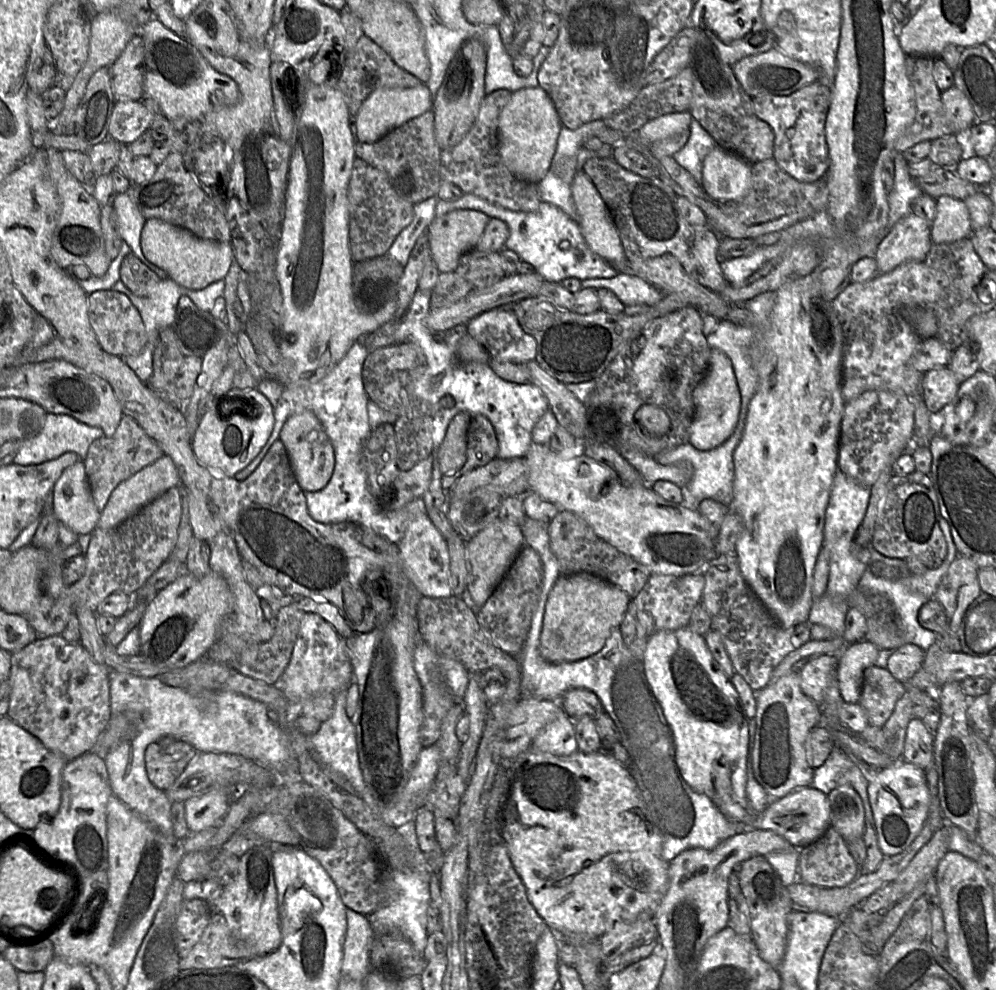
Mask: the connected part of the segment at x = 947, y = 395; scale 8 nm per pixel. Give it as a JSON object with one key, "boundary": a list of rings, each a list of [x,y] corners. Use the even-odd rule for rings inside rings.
{"boundary":[[[936,368],[924,373],[922,397],[928,411],[940,417],[940,413],[956,396],[960,381],[948,368]]]}

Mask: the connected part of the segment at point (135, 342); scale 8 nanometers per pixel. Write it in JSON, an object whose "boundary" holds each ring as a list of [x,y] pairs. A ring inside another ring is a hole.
{"boundary":[[[100,290],[88,295],[90,326],[100,347],[107,353],[127,358],[139,355],[147,343],[147,334],[138,309],[129,298],[115,290]]]}

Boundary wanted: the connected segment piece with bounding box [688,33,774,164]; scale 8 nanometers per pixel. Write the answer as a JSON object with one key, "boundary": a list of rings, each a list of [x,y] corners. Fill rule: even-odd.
{"boundary":[[[701,33],[693,45],[688,67],[693,73],[693,94],[689,112],[719,147],[751,164],[773,158],[772,129],[755,114],[752,98],[738,82],[732,67],[722,61],[716,46],[705,33]]]}

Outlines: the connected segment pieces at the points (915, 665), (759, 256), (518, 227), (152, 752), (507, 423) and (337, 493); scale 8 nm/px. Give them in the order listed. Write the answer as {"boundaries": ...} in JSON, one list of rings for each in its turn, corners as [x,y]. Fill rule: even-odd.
{"boundaries":[[[[908,643],[892,652],[888,659],[888,671],[903,684],[908,684],[914,674],[922,667],[925,650],[921,645]]],[[[763,246],[747,256],[725,259],[721,262],[721,269],[729,284],[742,284],[767,263],[776,261],[781,257],[764,258]]],[[[463,193],[454,201],[438,199],[435,217],[457,209],[481,211],[489,218],[495,217],[504,221],[509,228],[504,247],[515,251],[521,260],[531,263],[545,279],[536,296],[547,297],[561,308],[569,309],[574,303],[574,293],[560,284],[563,279],[612,278],[618,274],[617,269],[591,251],[576,220],[551,203],[542,202],[533,212],[513,211],[474,194]]],[[[173,741],[167,746],[151,743],[145,750],[147,776],[155,787],[166,791],[183,773],[197,750],[184,741]]],[[[418,290],[400,319],[394,319],[378,329],[389,333],[398,343],[418,345],[424,353],[424,365],[418,369],[413,392],[430,406],[433,447],[439,447],[442,443],[451,419],[459,412],[467,412],[471,418],[481,414],[493,425],[499,445],[497,458],[524,457],[533,443],[532,430],[535,424],[550,409],[545,395],[532,383],[503,380],[488,364],[461,361],[457,356],[457,345],[466,333],[465,326],[457,326],[442,334],[429,330],[425,323],[430,311],[429,304],[430,292]]],[[[358,340],[347,350],[344,357],[320,380],[291,381],[284,385],[284,391],[274,407],[275,423],[272,433],[263,448],[270,448],[279,439],[280,432],[287,420],[294,414],[310,411],[321,423],[334,450],[334,469],[329,482],[319,491],[304,492],[309,515],[323,524],[353,522],[364,526],[398,543],[408,523],[416,515],[425,513],[421,498],[412,500],[402,508],[382,511],[370,492],[365,471],[361,462],[362,447],[370,434],[368,424],[368,398],[362,380],[362,367],[368,355],[368,349]]]]}

